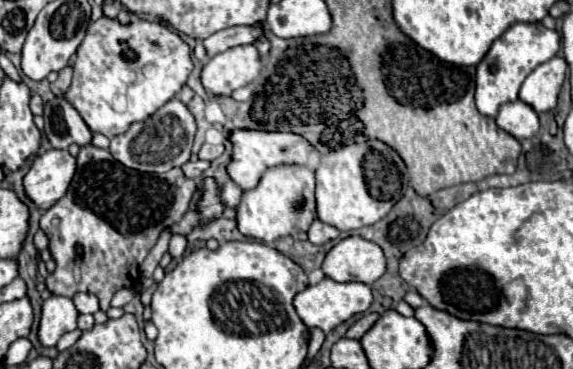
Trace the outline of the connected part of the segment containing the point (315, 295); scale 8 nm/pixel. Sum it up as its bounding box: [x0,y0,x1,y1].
[293,278,373,332]

